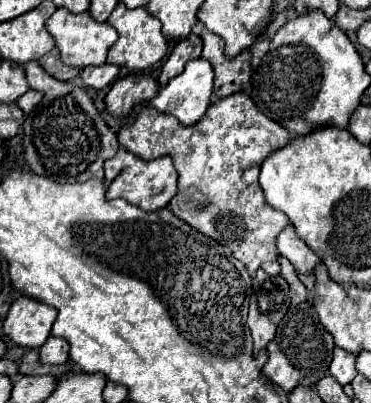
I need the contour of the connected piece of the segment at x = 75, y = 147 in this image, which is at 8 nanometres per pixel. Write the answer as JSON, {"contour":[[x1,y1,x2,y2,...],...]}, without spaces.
{"contour":[[38,61,24,65,26,79,30,89,42,89,44,101,38,109,26,115,24,131,24,149,26,161,36,175,50,177,56,183,80,183,88,179,104,179,104,161,118,151,116,135,98,115,90,95,72,85,54,79,48,75]]}

